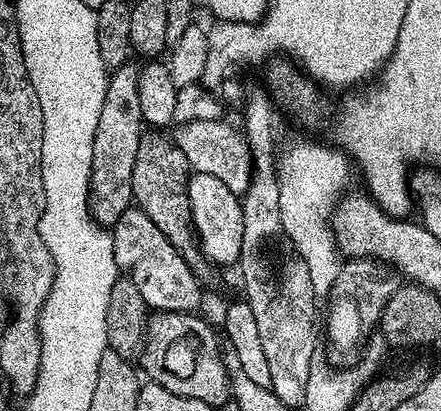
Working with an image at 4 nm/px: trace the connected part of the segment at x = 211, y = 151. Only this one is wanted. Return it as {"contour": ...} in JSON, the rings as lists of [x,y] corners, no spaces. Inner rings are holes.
{"contour":[[[197,118],[180,123],[176,127],[177,130],[172,131],[171,137],[187,157],[190,169],[194,173],[211,175],[217,180],[222,180],[233,194],[241,198],[250,187],[250,178],[253,175],[249,141],[238,127],[235,129],[221,121],[219,118]]]}

